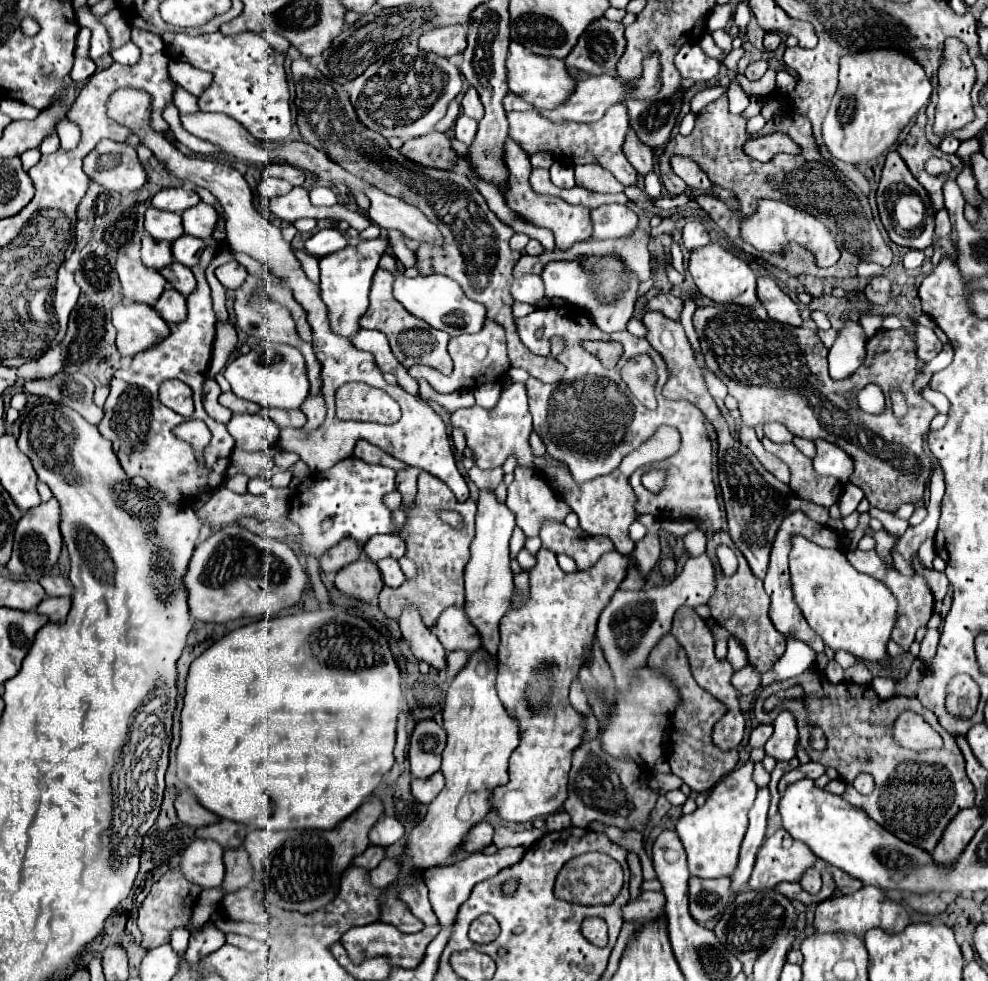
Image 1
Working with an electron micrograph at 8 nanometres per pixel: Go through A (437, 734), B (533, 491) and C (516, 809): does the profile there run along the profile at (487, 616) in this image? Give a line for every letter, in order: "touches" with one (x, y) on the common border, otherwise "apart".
A: apart
B: touches (513, 513)
C: touches (499, 633)

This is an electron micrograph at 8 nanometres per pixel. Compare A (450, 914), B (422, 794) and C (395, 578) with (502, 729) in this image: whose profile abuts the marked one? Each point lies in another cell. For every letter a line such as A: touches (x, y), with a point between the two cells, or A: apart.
A: touches (435, 865)
B: touches (441, 789)
C: apart

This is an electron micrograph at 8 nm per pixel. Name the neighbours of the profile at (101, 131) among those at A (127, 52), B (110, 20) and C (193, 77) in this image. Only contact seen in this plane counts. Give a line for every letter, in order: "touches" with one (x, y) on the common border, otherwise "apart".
A: touches (137, 61)
B: touches (130, 33)
C: touches (168, 72)

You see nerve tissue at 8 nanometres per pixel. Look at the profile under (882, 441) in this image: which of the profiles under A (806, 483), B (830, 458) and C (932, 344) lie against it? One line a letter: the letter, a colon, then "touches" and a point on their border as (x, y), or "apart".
A: touches (777, 458)
B: touches (841, 450)
C: touches (916, 346)

